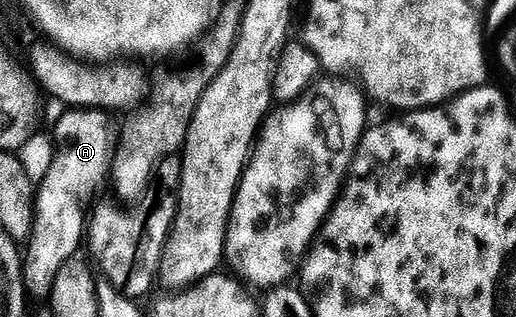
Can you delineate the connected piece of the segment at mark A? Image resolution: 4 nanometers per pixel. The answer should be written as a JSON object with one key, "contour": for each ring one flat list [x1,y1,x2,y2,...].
{"contour":[[95,108,63,112,54,129,56,153,34,197,32,234,23,258,24,283,33,299,49,300,58,270,66,261,75,258,82,247,88,217,80,195,107,182,114,154,114,137,110,135,109,114]]}

